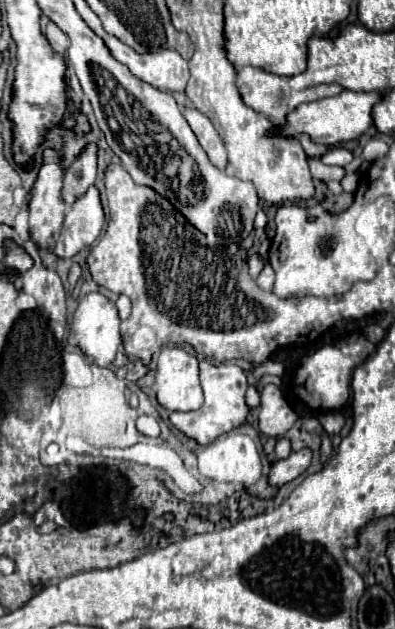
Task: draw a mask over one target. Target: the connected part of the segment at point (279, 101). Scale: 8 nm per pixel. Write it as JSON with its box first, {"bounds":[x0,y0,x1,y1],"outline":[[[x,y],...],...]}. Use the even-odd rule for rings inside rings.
{"bounds":[236,67,342,125],"outline":[[[244,67],[244,69],[240,69],[236,83],[238,83],[238,89],[240,89],[240,95],[242,95],[244,103],[248,107],[252,107],[254,111],[264,113],[266,117],[270,117],[278,125],[286,123],[286,115],[290,111],[294,111],[300,103],[310,103],[310,101],[318,101],[318,99],[324,99],[324,97],[332,97],[332,95],[338,95],[342,91],[342,87],[336,85],[336,83],[314,85],[314,87],[308,87],[304,91],[294,91],[294,89],[288,87],[288,77],[280,77],[280,75],[268,73],[268,71],[258,69],[258,67]]]}

